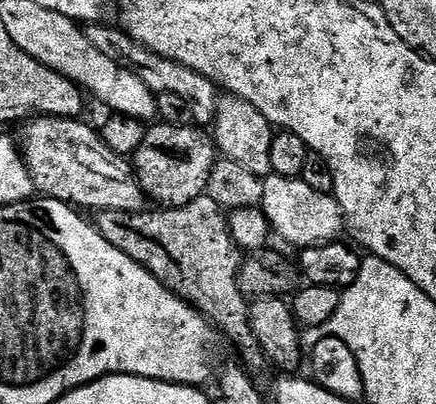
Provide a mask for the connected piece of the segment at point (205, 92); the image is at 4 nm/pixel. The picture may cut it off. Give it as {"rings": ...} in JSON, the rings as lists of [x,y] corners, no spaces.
{"rings":[[[92,24],[86,30],[90,44],[94,48],[98,48],[98,52],[102,52],[107,59],[114,60],[114,64],[118,64],[132,72],[134,76],[138,76],[138,80],[142,80],[142,84],[146,84],[146,88],[153,90],[156,95],[171,92],[172,95],[179,96],[181,100],[186,100],[186,108],[190,108],[192,122],[200,128],[211,127],[216,120],[216,103],[218,101],[218,87],[211,78],[194,72],[194,68],[186,68],[186,64],[166,60],[162,56],[158,56],[158,52],[150,52],[150,48],[138,44],[128,34],[125,34],[123,29],[117,28],[115,25],[113,25],[114,27],[104,25]]]}

